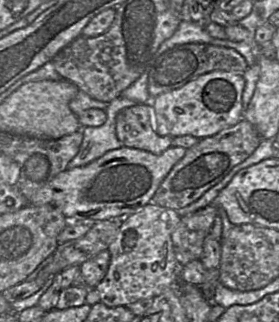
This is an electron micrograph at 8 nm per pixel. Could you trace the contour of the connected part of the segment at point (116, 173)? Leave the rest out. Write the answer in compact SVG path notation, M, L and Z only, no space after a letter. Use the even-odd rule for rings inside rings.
M125 146L110 150L87 165L66 169L57 174L49 183L34 193L30 199L30 205L52 204L60 209L68 222L94 223L109 218L124 218L151 203L152 197L161 182L173 166L184 157L186 150L183 147L170 147L161 154L153 154L148 151Z

